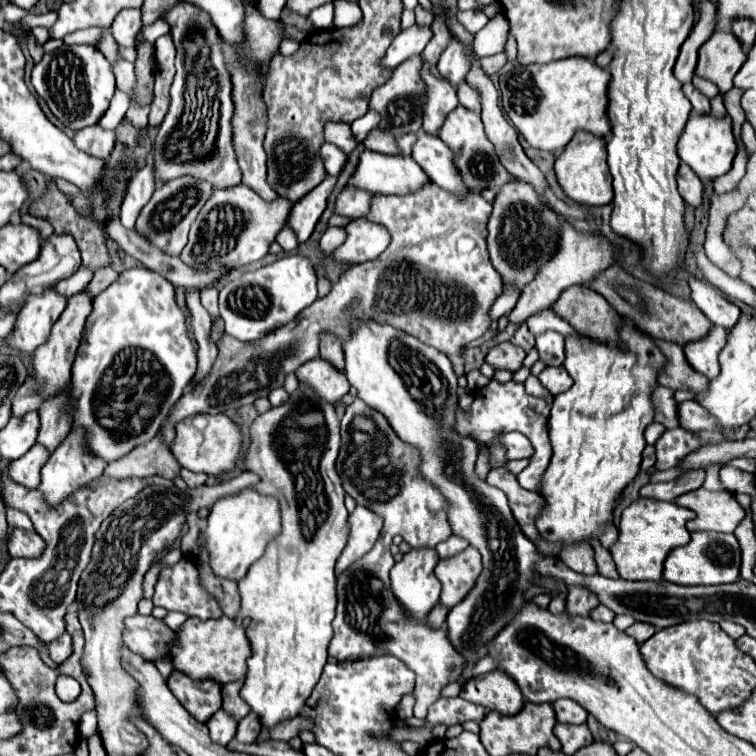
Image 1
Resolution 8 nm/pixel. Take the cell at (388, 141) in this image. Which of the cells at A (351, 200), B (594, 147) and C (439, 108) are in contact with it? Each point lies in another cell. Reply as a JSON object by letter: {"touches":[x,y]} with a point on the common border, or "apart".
{"A":"apart","B":"apart","C":"apart"}

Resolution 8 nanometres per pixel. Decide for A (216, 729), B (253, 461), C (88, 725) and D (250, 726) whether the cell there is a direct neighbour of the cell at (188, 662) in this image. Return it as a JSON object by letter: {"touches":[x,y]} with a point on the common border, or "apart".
{"A":"apart","B":{"touches":[249,643]},"C":"apart","D":"apart"}

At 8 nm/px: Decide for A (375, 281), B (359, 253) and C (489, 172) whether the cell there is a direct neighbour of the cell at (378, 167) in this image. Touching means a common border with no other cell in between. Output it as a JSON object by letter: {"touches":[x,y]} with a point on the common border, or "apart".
{"A":{"touches":[404,193]},"B":"apart","C":"apart"}

